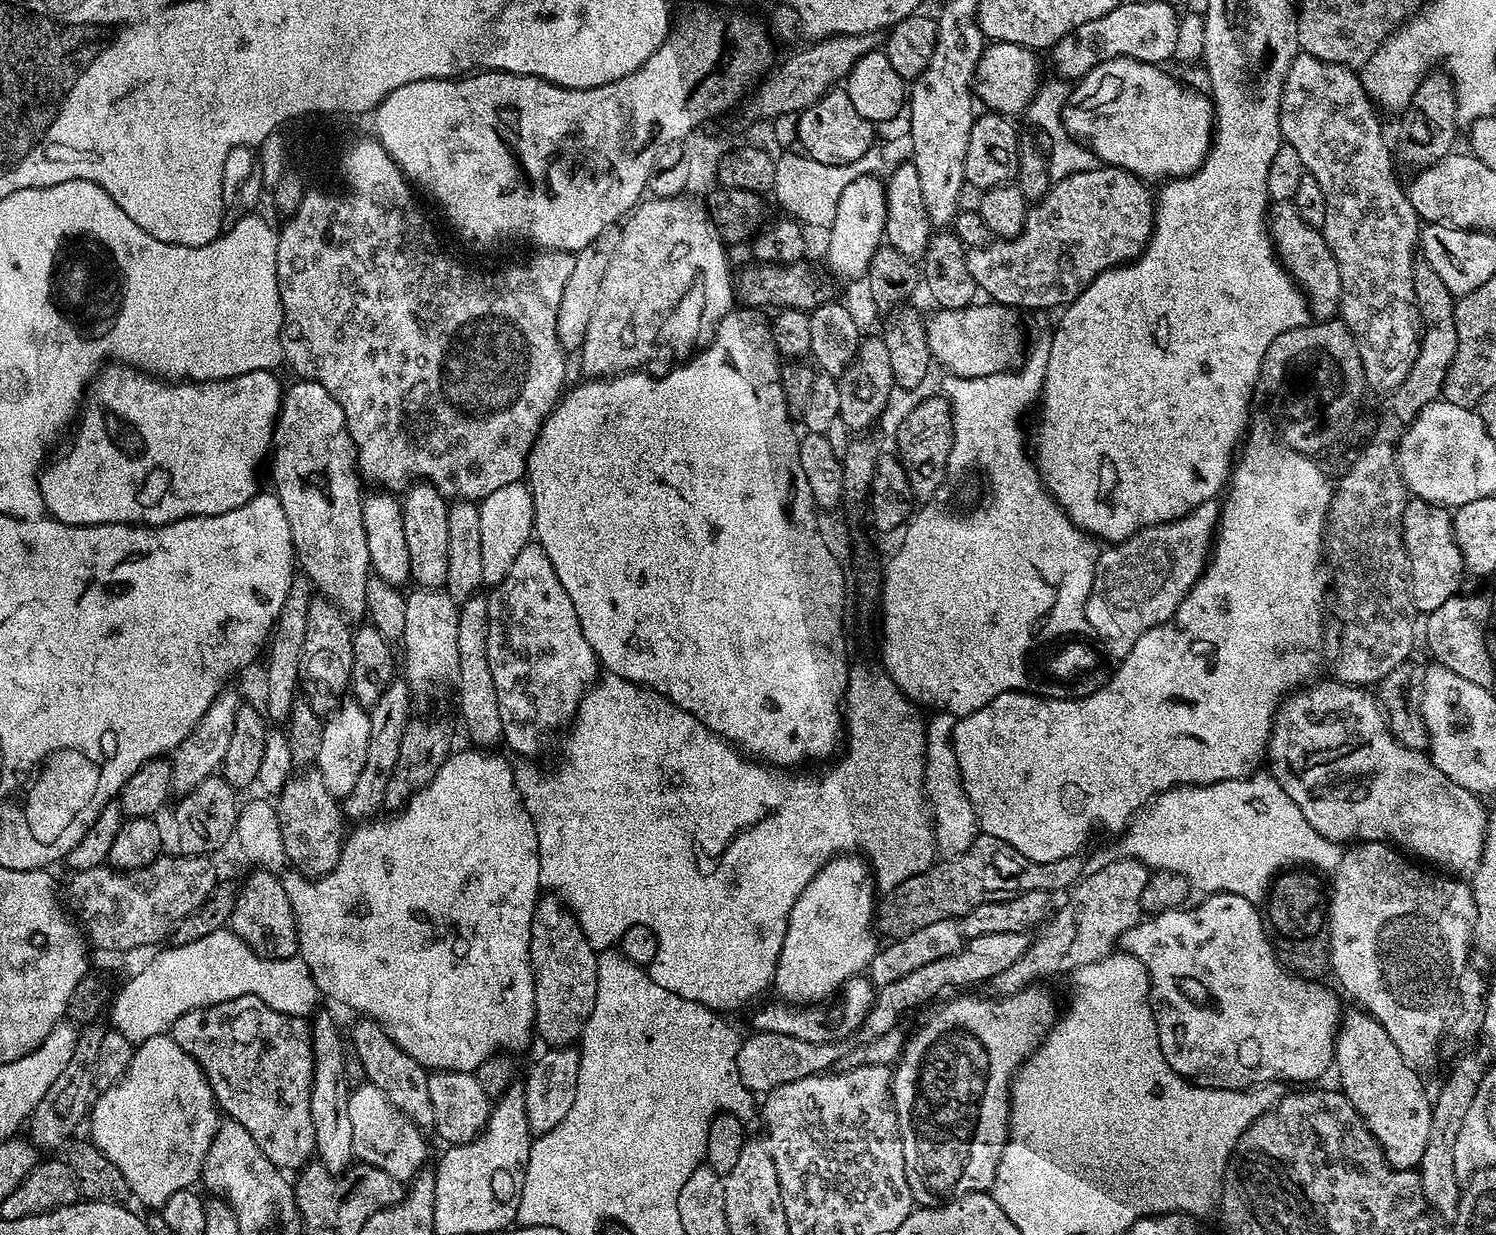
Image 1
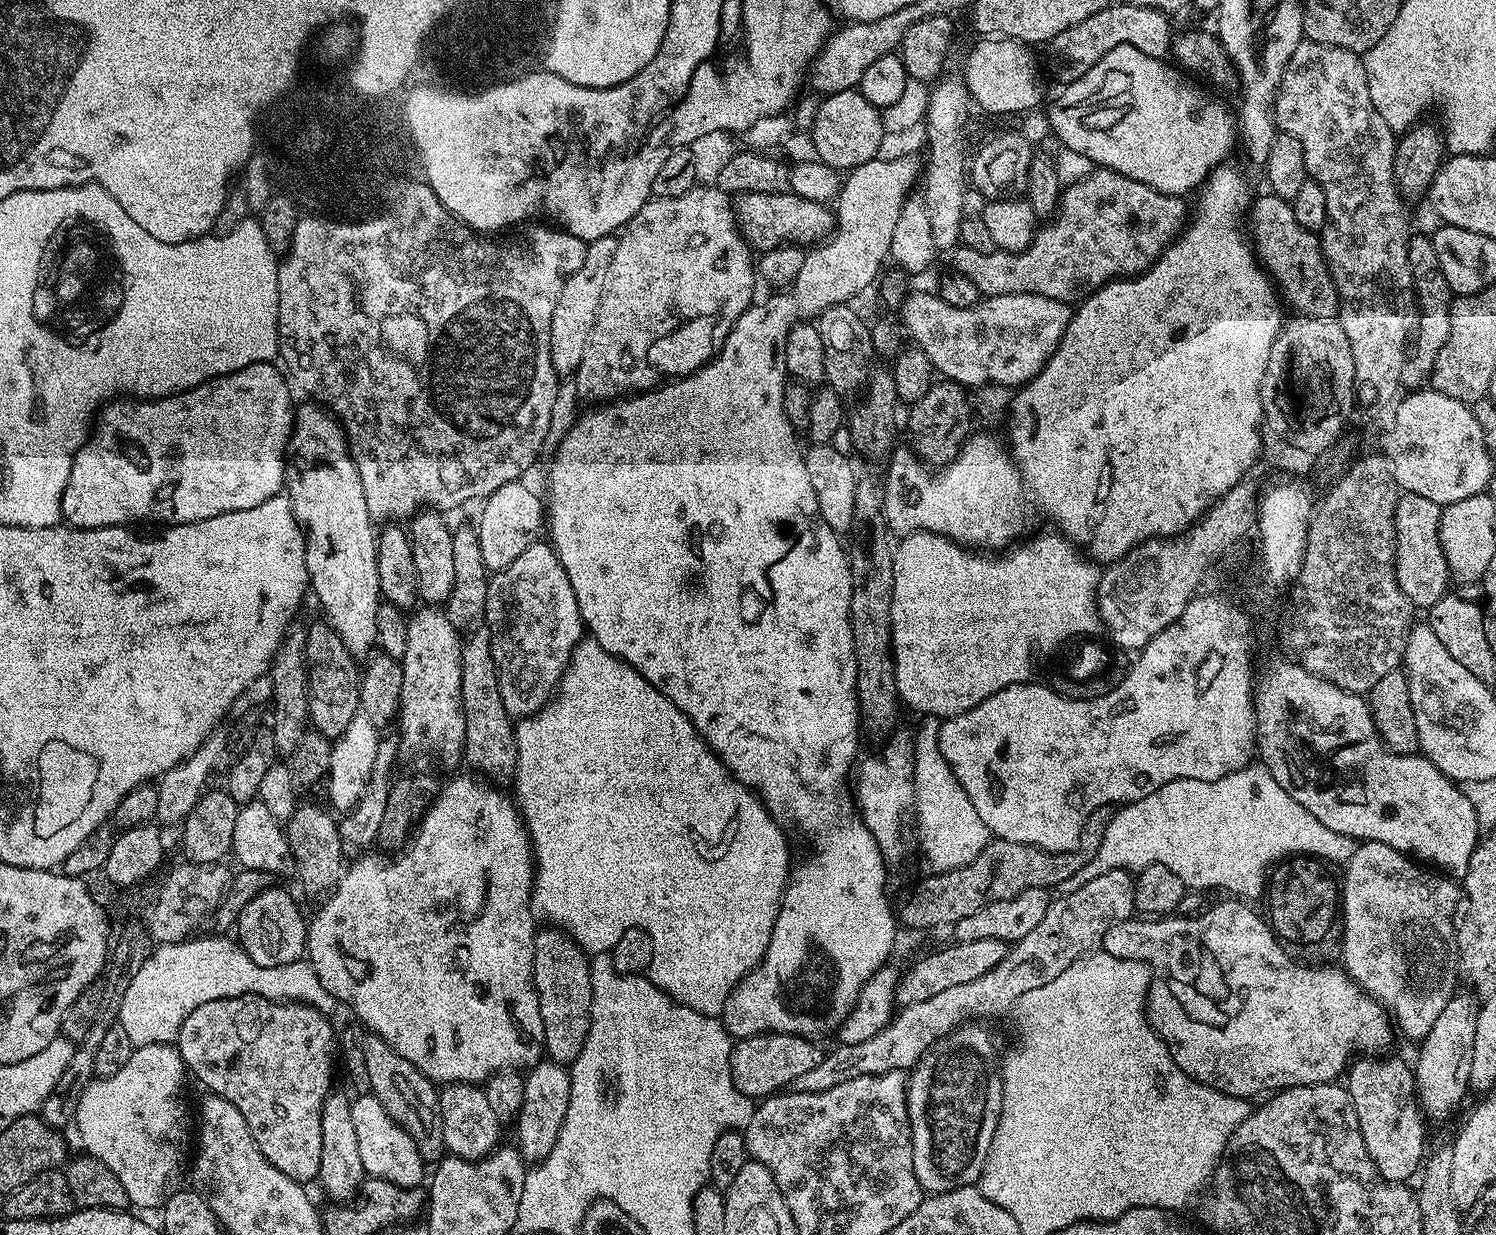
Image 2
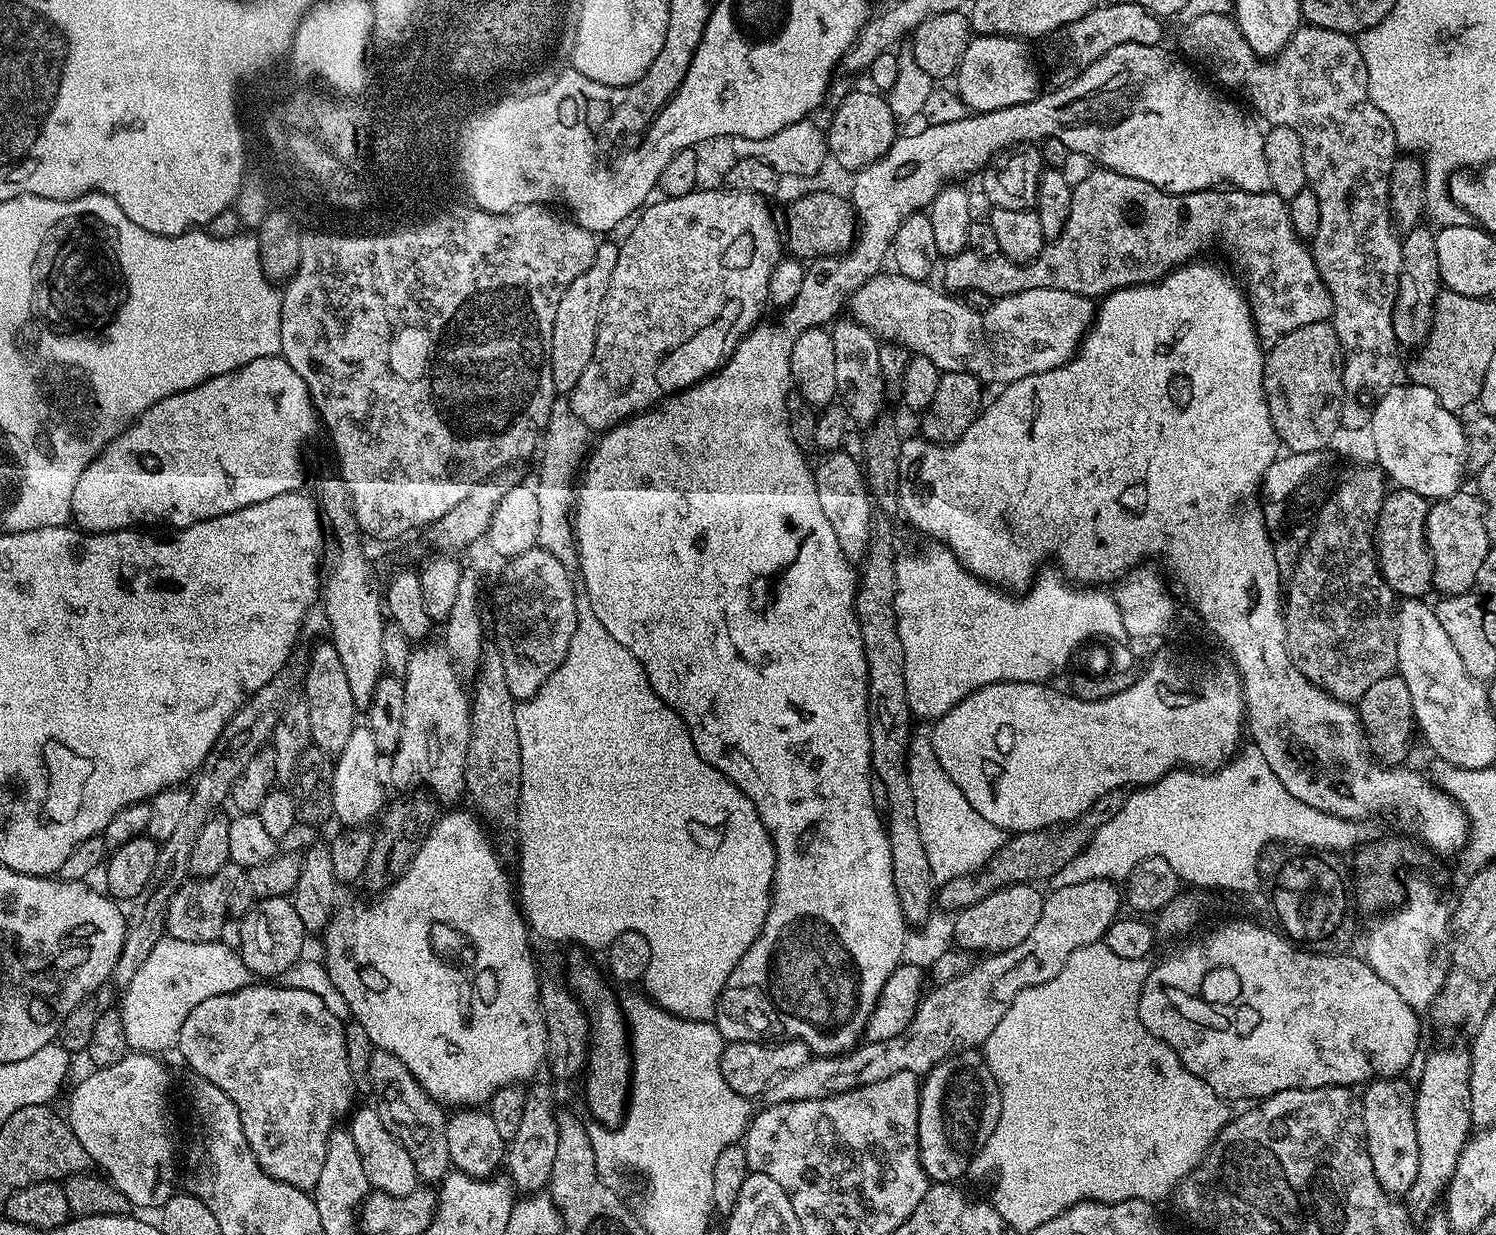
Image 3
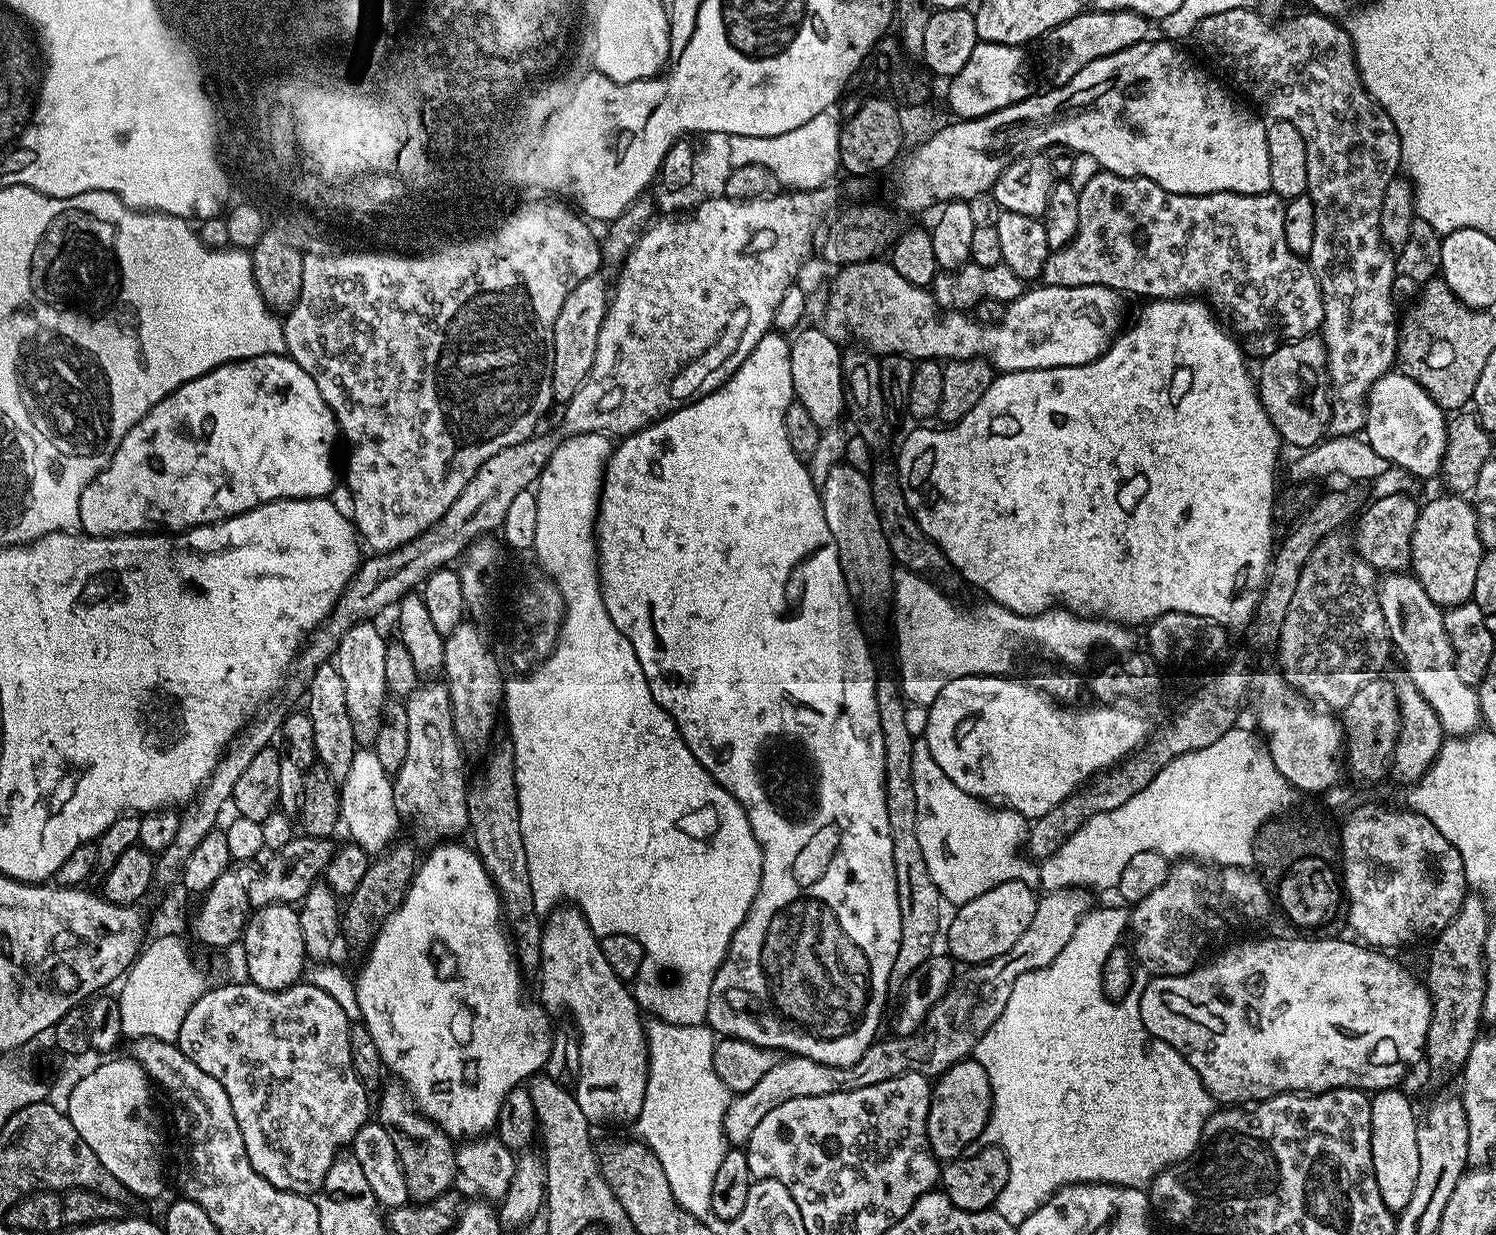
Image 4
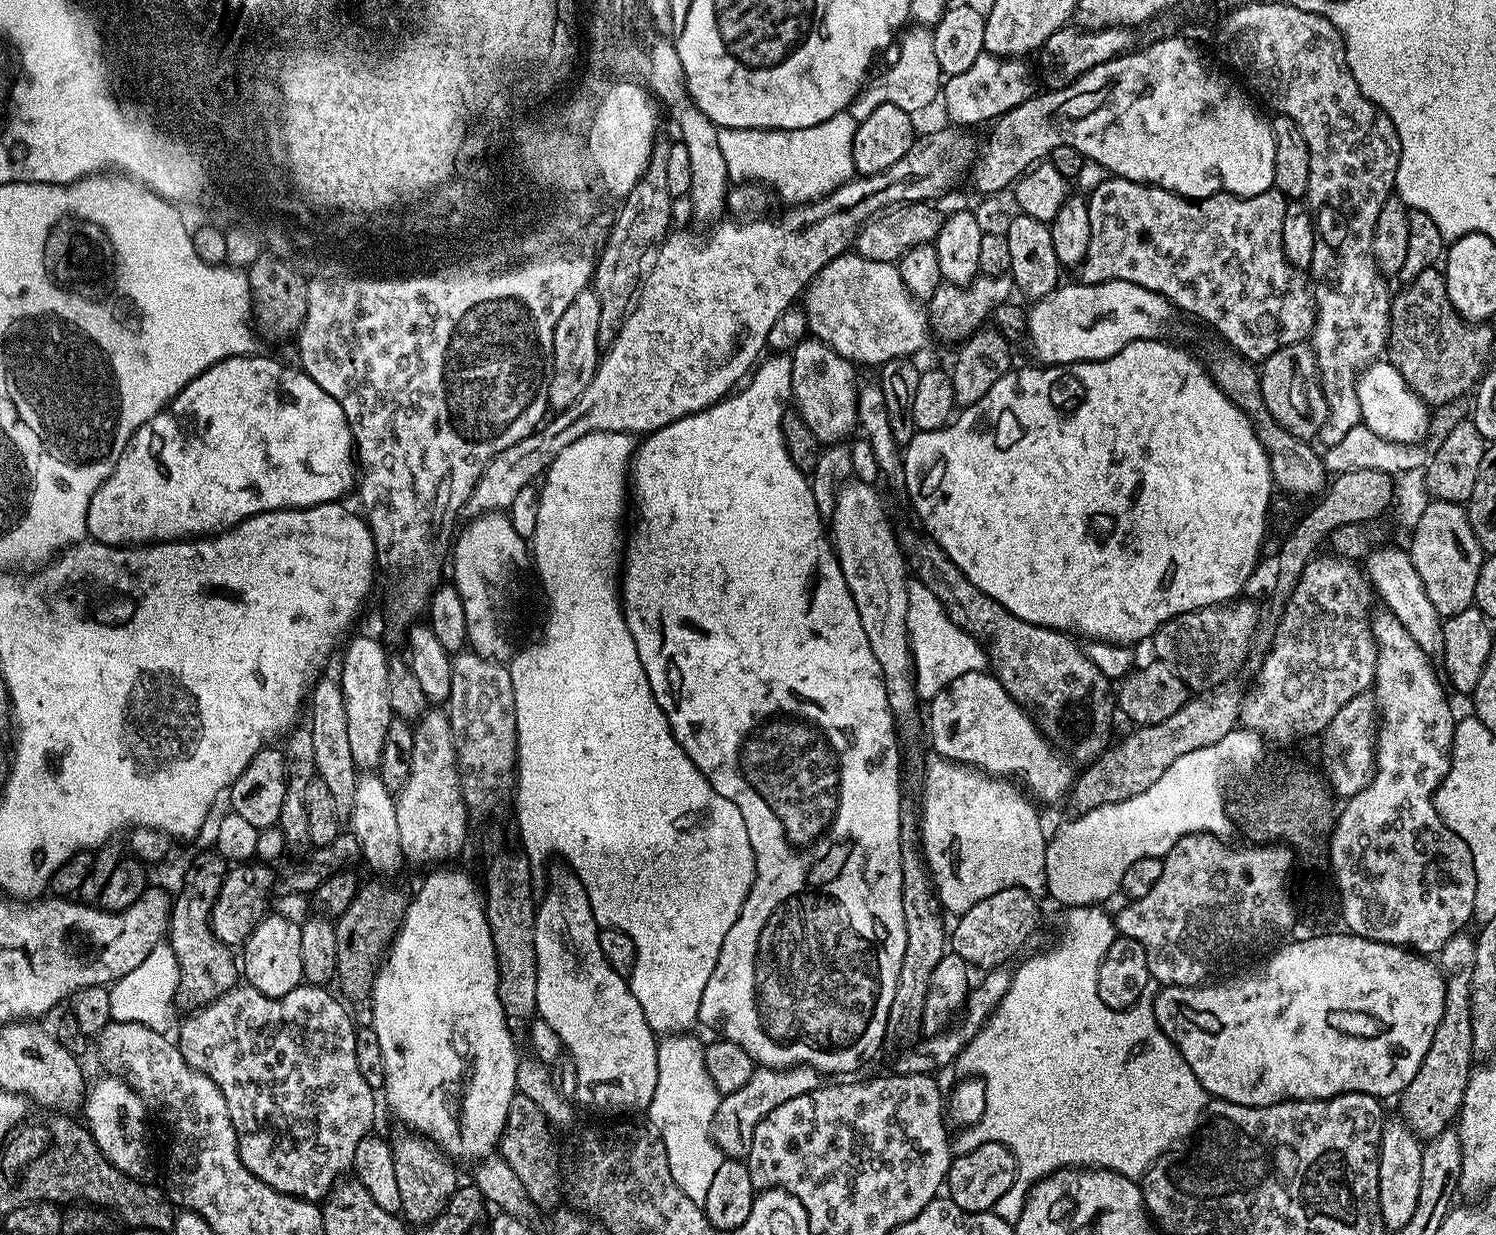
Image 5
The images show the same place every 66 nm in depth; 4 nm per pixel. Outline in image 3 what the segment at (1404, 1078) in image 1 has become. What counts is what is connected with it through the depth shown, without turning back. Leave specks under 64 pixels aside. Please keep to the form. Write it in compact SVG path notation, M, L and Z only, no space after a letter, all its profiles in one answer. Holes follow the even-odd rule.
M1376 1078L1373 1079L1363 1091L1364 1090L1364 1096L1362 1092L1364 1133L1366 1134L1366 1146L1368 1147L1368 1153L1370 1154L1370 1166L1374 1166L1374 1178L1378 1178L1382 1190L1386 1190L1389 1196L1397 1198L1403 1197L1414 1186L1414 1178L1418 1178L1418 1130L1414 1130L1414 1106L1416 1105L1416 1094L1413 1085L1411 1083L1408 1085L1407 1082L1404 1081L1404 1078Z

